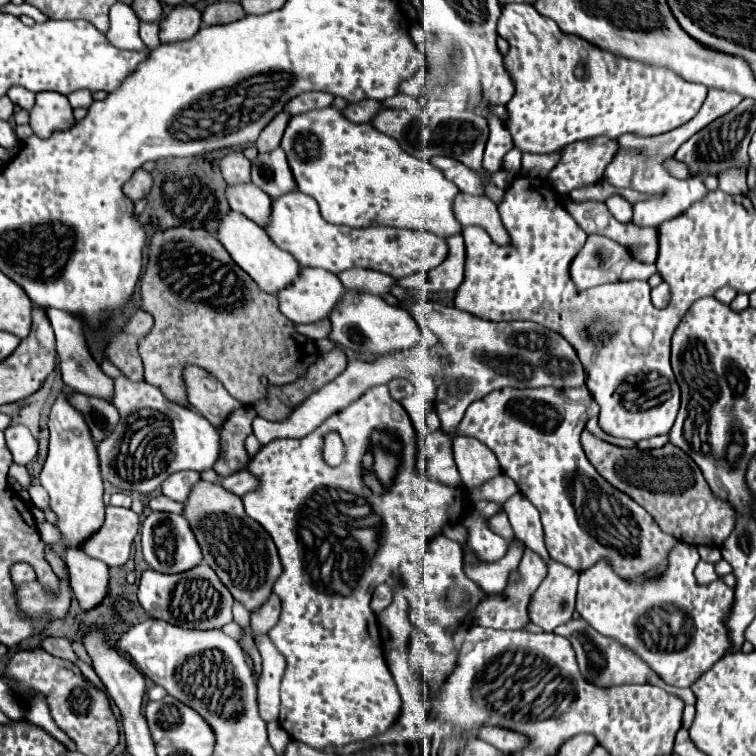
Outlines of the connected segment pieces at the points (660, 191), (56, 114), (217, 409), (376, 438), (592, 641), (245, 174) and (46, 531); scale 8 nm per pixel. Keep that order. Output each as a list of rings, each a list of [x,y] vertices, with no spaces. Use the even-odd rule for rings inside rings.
[[[710,89],[708,97],[702,105],[702,109],[698,111],[698,115],[688,121],[686,125],[656,135],[656,137],[636,137],[636,135],[622,135],[618,139],[618,153],[614,155],[612,163],[606,167],[604,171],[604,179],[616,187],[630,187],[642,195],[646,195],[646,199],[634,203],[634,217],[632,221],[638,227],[648,227],[648,225],[658,225],[666,219],[678,217],[680,213],[684,213],[692,203],[700,201],[704,195],[708,195],[708,189],[704,187],[704,183],[694,177],[690,179],[676,179],[672,175],[668,175],[668,171],[664,169],[664,159],[670,159],[676,149],[690,139],[694,133],[698,133],[700,129],[704,129],[708,123],[716,121],[720,115],[726,115],[728,111],[732,111],[732,107],[736,107],[744,97],[730,93],[730,91],[722,91],[722,89]]]
[[[52,91],[36,93],[36,103],[28,115],[28,123],[34,135],[40,135],[40,139],[46,139],[48,135],[52,135],[52,131],[66,131],[68,127],[72,127],[72,123],[76,123],[66,95]]]
[[[196,365],[184,367],[182,379],[186,383],[188,403],[200,415],[204,415],[214,427],[220,427],[220,423],[224,423],[224,419],[234,409],[242,407],[242,403],[230,397],[230,393],[224,389],[224,385],[214,375],[210,375],[208,371]]]
[[[376,385],[346,409],[330,415],[310,435],[298,441],[274,441],[260,449],[248,465],[248,471],[258,475],[258,487],[242,497],[244,509],[248,517],[258,521],[270,533],[282,563],[282,575],[274,585],[274,593],[282,601],[282,613],[280,621],[268,633],[272,643],[286,657],[286,671],[280,685],[280,725],[292,739],[314,749],[370,739],[384,733],[398,719],[402,701],[384,661],[380,625],[374,615],[384,611],[392,601],[392,591],[384,581],[390,577],[392,569],[414,555],[414,549],[420,543],[440,535],[444,523],[456,523],[466,511],[462,489],[432,483],[416,471],[418,437],[424,439],[428,435],[426,415],[432,403],[414,395],[404,397],[400,403],[390,397],[388,385]],[[328,431],[336,431],[346,447],[346,457],[338,467],[328,467],[320,457],[322,447],[314,447],[324,443]],[[366,525],[376,529],[374,551],[362,549],[358,539],[344,535],[348,527],[368,529]]]
[[[570,619],[568,623],[556,627],[554,633],[566,637],[566,639],[572,643],[572,647],[574,647],[574,651],[576,651],[576,659],[578,659],[578,665],[580,665],[582,675],[584,675],[590,683],[594,683],[594,685],[612,687],[612,685],[622,685],[622,683],[624,683],[624,685],[626,685],[626,683],[656,683],[658,687],[664,687],[668,693],[680,697],[684,703],[694,703],[694,701],[696,701],[696,697],[694,697],[694,693],[692,693],[690,689],[676,689],[676,687],[666,685],[640,657],[636,657],[636,655],[634,655],[628,647],[624,647],[622,643],[604,637],[604,639],[600,639],[600,645],[596,645],[596,635],[600,635],[600,633],[598,633],[594,627],[590,627],[584,619]]]
[[[230,151],[220,159],[220,171],[226,183],[248,183],[250,181],[250,161],[242,151]]]
[[[42,521],[42,523],[38,523],[38,531],[40,531],[40,537],[44,539],[44,543],[58,543],[60,541],[60,533],[58,533],[58,529],[52,525],[52,523],[48,523],[48,521]]]

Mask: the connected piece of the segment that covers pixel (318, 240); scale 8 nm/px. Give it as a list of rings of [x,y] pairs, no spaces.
[[[290,191],[288,195],[280,195],[280,199],[272,201],[272,213],[266,225],[266,233],[276,245],[292,253],[300,267],[322,267],[336,275],[350,267],[364,267],[382,271],[392,277],[404,277],[416,271],[430,271],[438,267],[448,255],[444,239],[426,231],[376,225],[362,229],[332,225],[322,219],[318,203],[300,191]]]

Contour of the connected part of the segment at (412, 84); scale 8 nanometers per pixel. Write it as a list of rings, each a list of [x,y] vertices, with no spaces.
[[[420,67],[412,79],[400,83],[400,93],[420,97],[424,93],[424,85],[426,85],[426,67]]]

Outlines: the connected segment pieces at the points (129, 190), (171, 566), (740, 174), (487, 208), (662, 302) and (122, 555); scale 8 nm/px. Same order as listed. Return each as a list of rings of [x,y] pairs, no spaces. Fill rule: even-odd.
[[[138,169],[126,183],[124,183],[124,195],[128,199],[132,199],[132,203],[136,203],[138,199],[144,199],[150,193],[152,187],[152,177],[150,173]]]
[[[150,513],[142,525],[142,553],[144,561],[154,571],[162,571],[168,575],[190,571],[192,567],[198,567],[202,563],[202,551],[190,531],[188,521],[182,515],[174,513]]]
[[[730,169],[718,175],[718,189],[722,189],[724,193],[740,193],[746,195],[748,193],[748,185],[746,185],[746,171],[744,169]]]
[[[458,193],[454,199],[454,213],[462,227],[466,225],[486,227],[490,237],[500,241],[500,245],[508,243],[510,237],[506,235],[498,209],[486,195],[478,197],[478,195],[468,195],[468,193]]]
[[[660,283],[658,287],[652,289],[652,303],[658,309],[662,309],[662,307],[666,307],[670,303],[670,287],[668,287],[668,283]]]
[[[108,505],[104,527],[84,543],[82,551],[104,561],[108,567],[124,565],[130,557],[130,547],[138,527],[138,515],[132,509]]]

